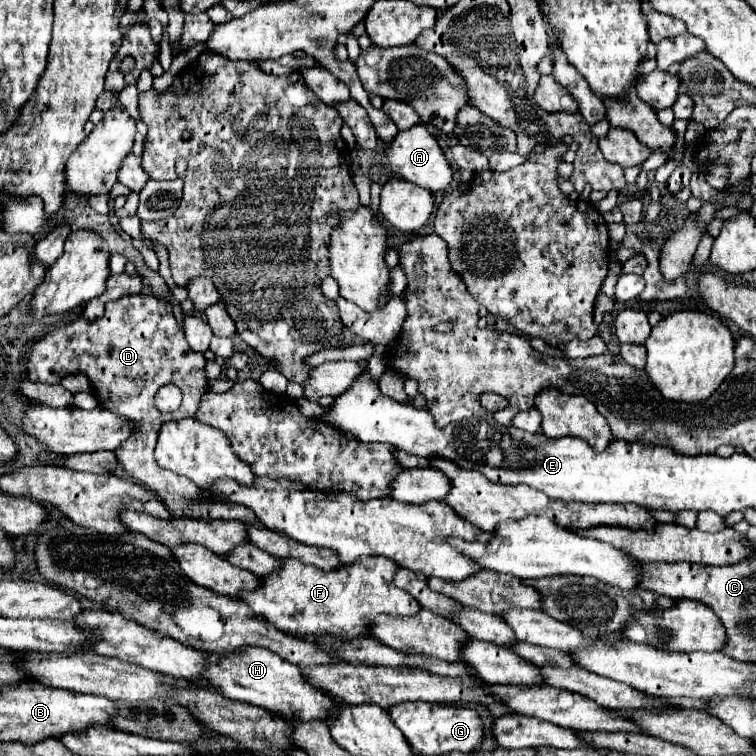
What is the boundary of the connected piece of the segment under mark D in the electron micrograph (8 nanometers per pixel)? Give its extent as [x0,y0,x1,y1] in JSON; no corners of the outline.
[26,294,258,524]

